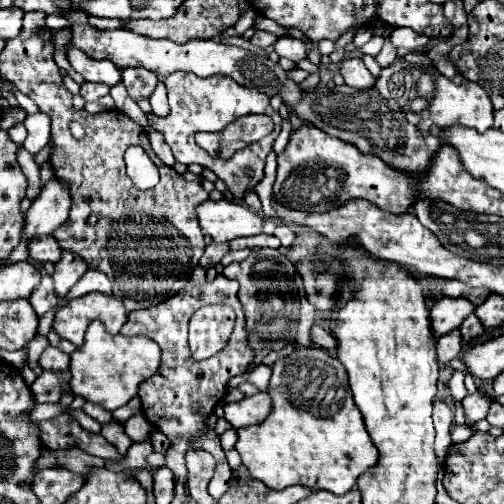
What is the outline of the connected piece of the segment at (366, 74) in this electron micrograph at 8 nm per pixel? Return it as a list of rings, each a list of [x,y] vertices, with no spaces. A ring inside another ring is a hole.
[[[350,57],[340,63],[340,73],[346,81],[346,85],[356,89],[370,89],[376,83],[376,77],[368,71],[364,61],[360,57]]]

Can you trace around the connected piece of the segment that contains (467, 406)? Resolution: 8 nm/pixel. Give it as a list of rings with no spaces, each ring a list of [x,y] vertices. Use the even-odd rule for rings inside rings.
[[[472,393],[468,397],[464,397],[462,401],[462,407],[464,407],[464,417],[466,417],[466,423],[474,425],[476,421],[484,419],[486,413],[488,413],[488,407],[490,407],[490,399],[486,399],[482,393]]]

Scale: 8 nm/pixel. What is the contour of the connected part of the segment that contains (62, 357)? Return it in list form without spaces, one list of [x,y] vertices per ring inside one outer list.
[[[48,345],[38,361],[40,369],[42,371],[54,371],[54,373],[60,373],[60,371],[68,371],[70,367],[70,357],[66,353],[62,353],[60,349]]]

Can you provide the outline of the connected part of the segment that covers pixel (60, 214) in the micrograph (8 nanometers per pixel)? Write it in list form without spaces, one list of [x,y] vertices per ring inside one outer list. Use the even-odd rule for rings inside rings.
[[[52,179],[42,193],[36,197],[32,207],[26,211],[26,239],[32,241],[34,235],[52,235],[62,223],[66,223],[70,211],[70,193],[66,185]]]

